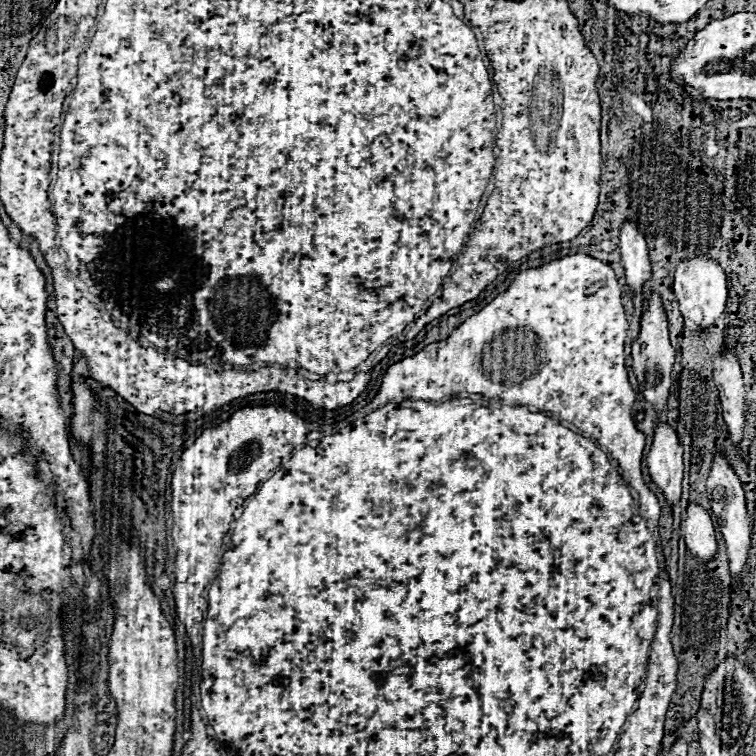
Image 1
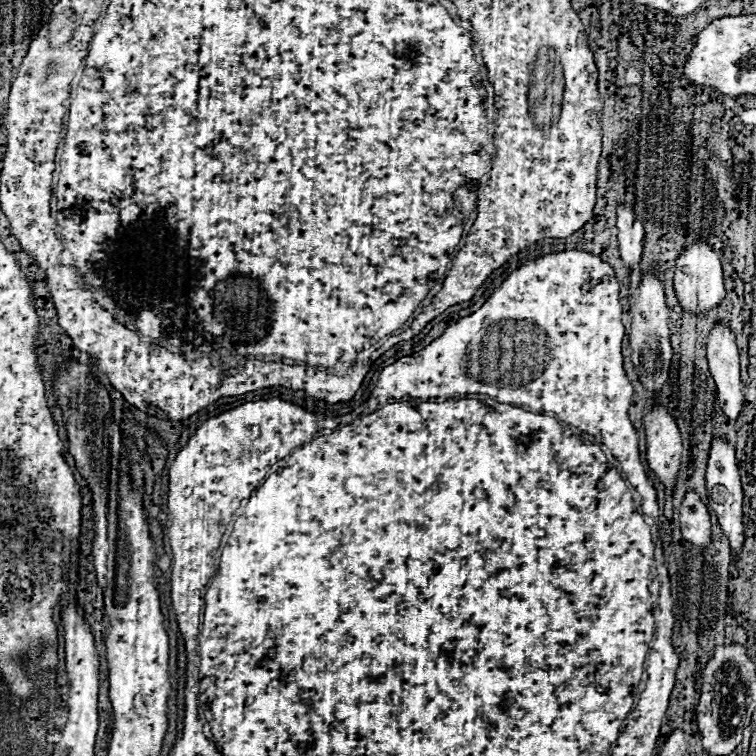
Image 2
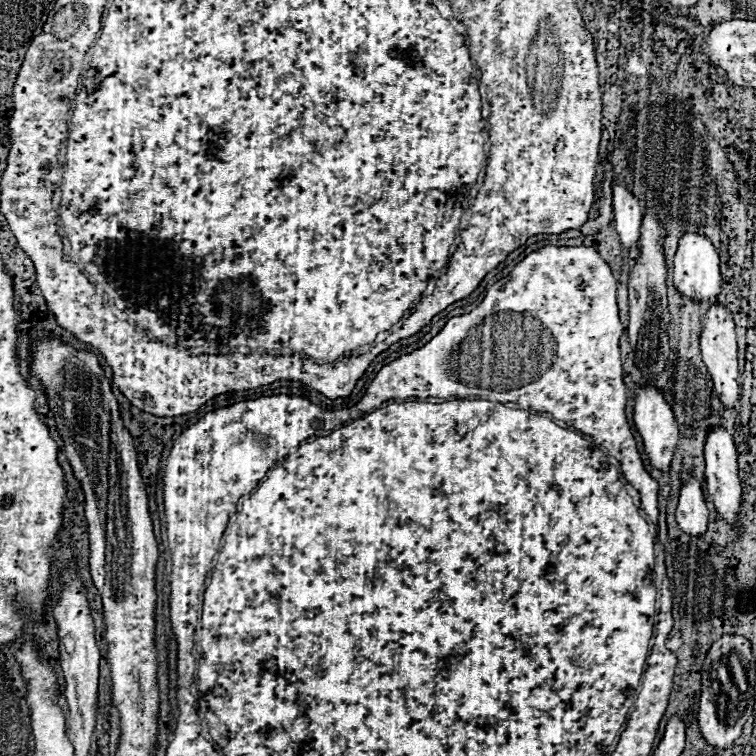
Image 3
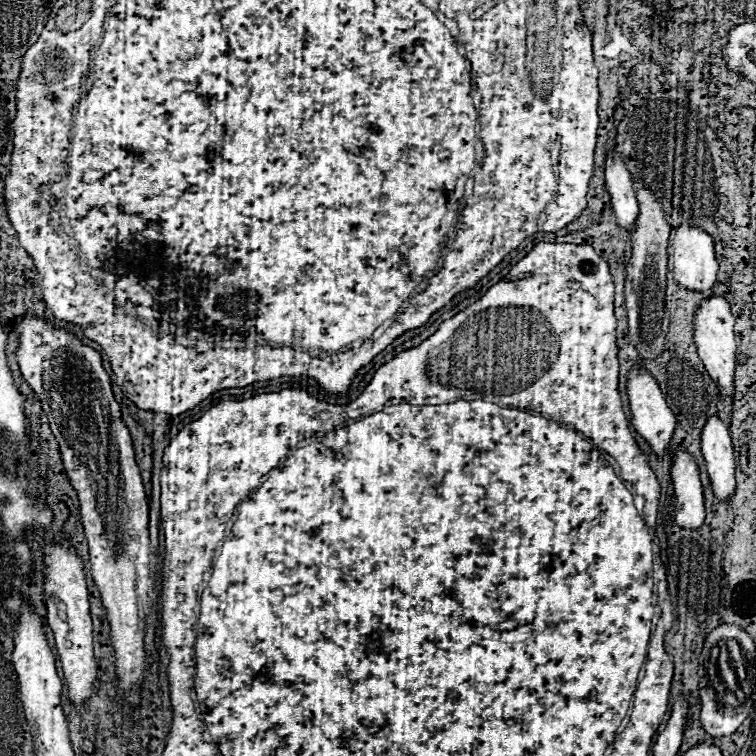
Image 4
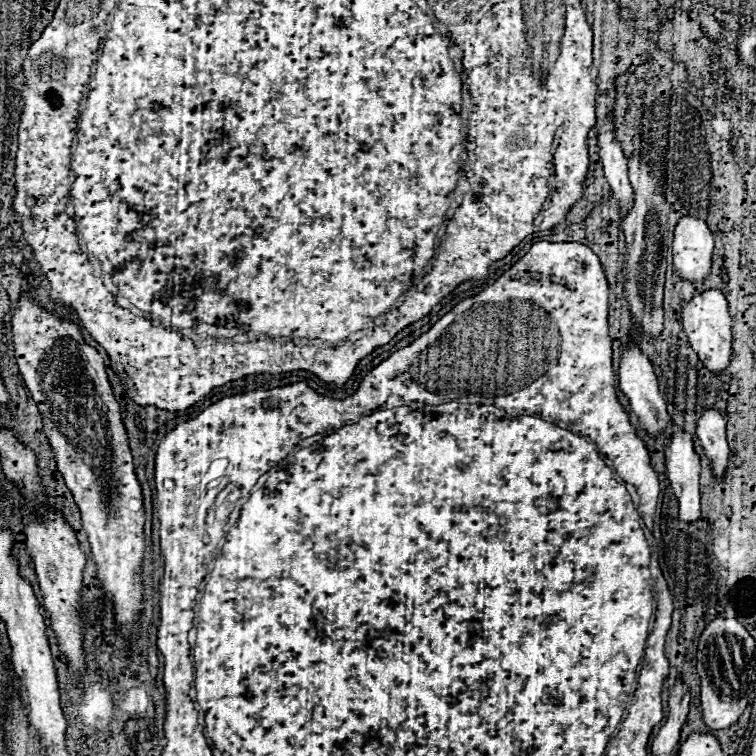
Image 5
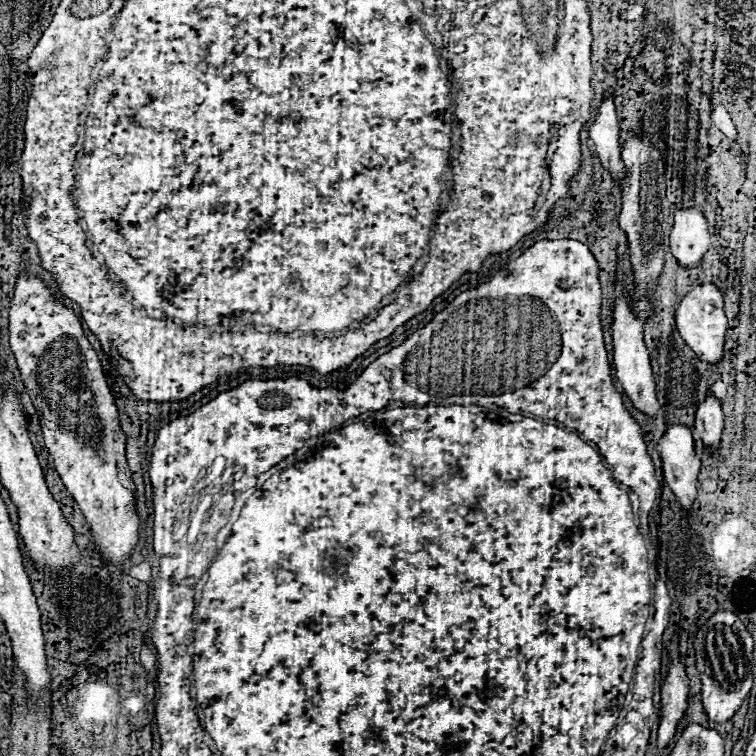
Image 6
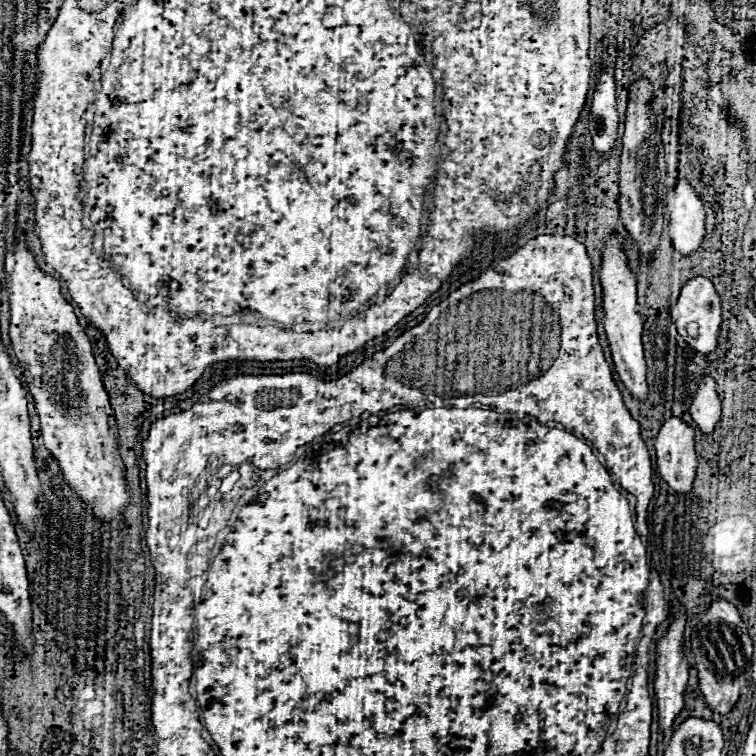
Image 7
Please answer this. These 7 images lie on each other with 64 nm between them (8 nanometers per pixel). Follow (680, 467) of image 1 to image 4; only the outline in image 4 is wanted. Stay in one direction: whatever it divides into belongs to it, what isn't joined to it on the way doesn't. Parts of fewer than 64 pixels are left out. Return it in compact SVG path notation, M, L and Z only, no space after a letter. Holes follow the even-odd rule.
M632 370L628 374L628 400L630 400L630 410L632 410L632 424L636 428L636 432L646 440L646 444L650 446L650 450L656 456L666 456L674 430L676 430L676 418L672 414L672 410L668 408L660 386L656 384L656 380L648 374L648 370Z

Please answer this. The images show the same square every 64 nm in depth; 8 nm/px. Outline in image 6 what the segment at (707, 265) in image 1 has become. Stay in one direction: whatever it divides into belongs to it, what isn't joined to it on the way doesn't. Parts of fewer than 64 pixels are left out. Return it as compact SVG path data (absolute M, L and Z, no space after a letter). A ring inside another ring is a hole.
M698 208L676 210L670 248L678 264L684 268L696 268L702 262L710 248L710 232Z

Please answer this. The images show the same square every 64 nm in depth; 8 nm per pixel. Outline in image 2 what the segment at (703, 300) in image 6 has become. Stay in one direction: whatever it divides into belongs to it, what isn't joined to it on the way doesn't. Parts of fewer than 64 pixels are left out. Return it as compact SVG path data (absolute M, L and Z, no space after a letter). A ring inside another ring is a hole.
M716 324L706 344L706 358L710 374L716 382L718 404L726 418L736 424L744 408L744 384L740 380L738 348L732 330L726 324Z

